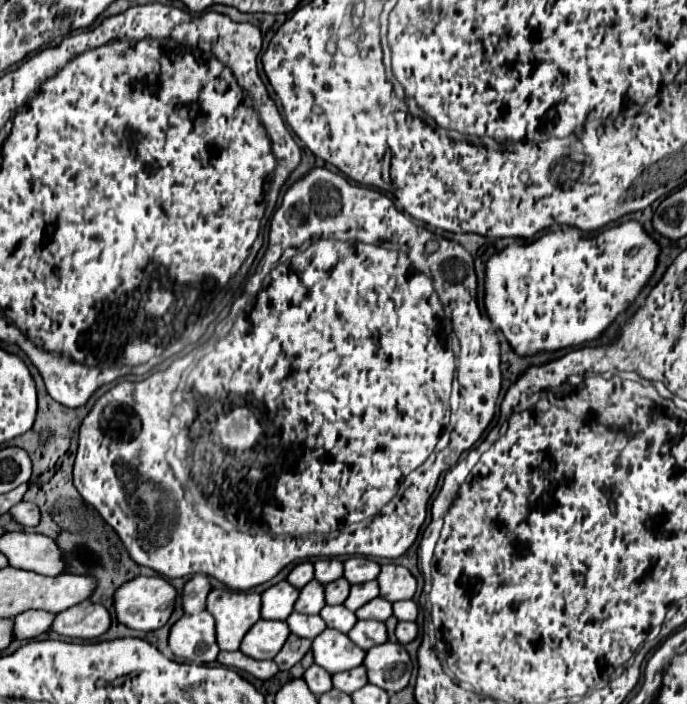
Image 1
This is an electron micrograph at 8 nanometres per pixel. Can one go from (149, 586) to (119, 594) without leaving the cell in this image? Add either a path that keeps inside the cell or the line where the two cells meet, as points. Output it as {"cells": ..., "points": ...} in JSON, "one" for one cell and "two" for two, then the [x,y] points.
{"cells":"one","points":[[145,595]]}

